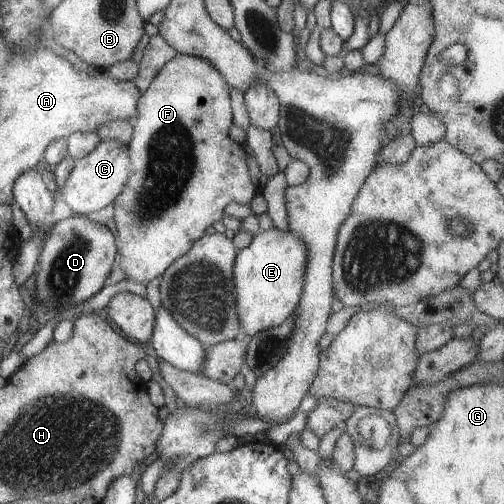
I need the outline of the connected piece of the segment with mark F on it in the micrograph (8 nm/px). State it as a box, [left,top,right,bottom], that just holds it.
[112,53,258,284]

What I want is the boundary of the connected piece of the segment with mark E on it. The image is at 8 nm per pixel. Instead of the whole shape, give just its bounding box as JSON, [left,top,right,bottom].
[232,227,306,339]

